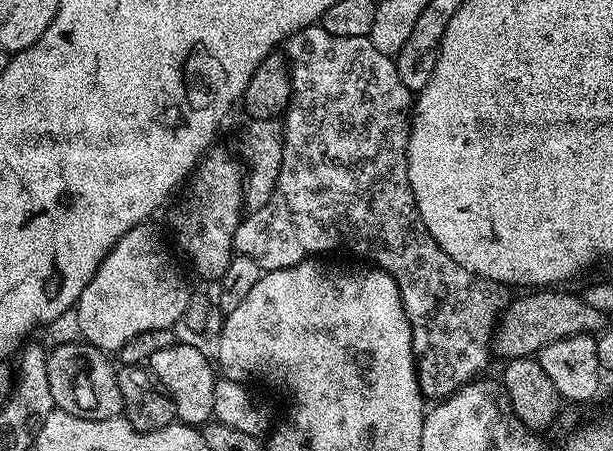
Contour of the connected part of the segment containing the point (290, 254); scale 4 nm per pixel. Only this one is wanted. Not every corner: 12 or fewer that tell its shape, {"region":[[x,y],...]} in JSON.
{"region":[[369,37],[284,42],[264,271],[343,245],[396,279],[423,398],[492,358],[512,297],[424,227],[412,90]]}

